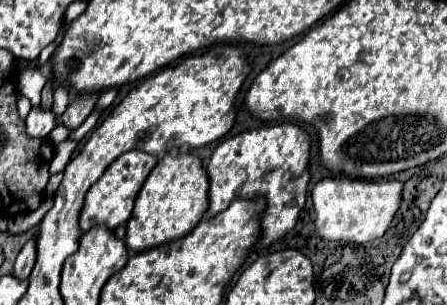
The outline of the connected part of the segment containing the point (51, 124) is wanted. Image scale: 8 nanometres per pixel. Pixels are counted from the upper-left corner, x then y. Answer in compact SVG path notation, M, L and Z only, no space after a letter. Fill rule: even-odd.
M32 107L26 117L26 129L30 137L46 137L56 127L56 115L42 107Z

